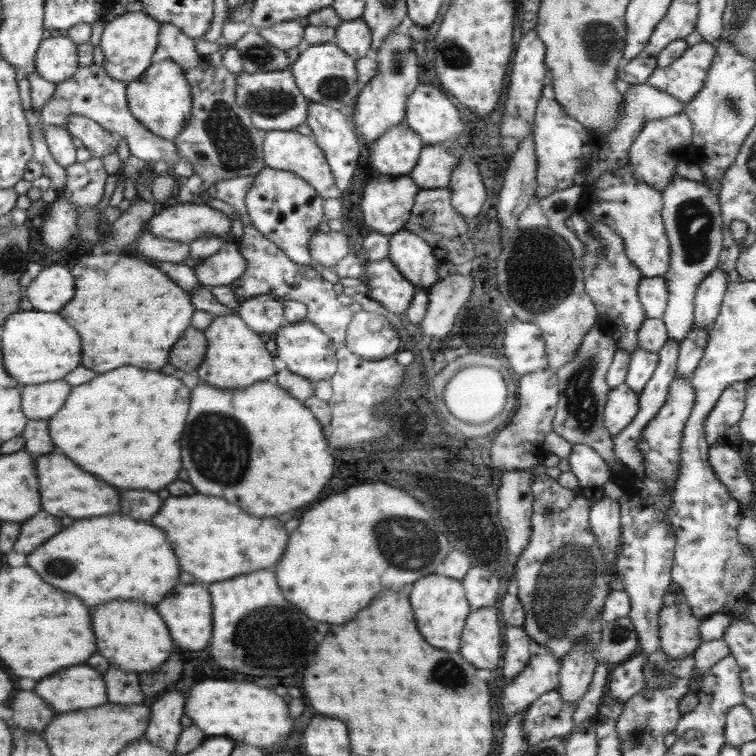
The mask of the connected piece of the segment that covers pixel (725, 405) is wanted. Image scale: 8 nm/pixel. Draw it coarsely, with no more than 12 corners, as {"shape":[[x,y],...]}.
{"shape":[[745,381],[730,384],[705,418],[709,446],[741,444]]}

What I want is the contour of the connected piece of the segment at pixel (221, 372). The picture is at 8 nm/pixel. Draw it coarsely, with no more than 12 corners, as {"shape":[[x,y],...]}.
{"shape":[[240,315],[214,316],[196,372],[214,388],[274,379],[275,357]]}

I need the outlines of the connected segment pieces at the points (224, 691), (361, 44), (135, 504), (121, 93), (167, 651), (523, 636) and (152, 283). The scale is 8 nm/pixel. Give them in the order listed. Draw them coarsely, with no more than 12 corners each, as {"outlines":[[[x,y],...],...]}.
{"outlines":[[[204,680],[186,714],[206,734],[266,749],[294,718],[250,682]],[[363,17],[341,21],[334,42],[355,61],[372,54]],[[122,490],[120,512],[150,520],[162,498],[148,490]],[[79,66],[46,100],[44,126],[84,115],[125,137],[130,155],[190,178],[194,166],[172,141],[142,126],[127,83],[104,67]],[[146,604],[92,614],[98,652],[126,672],[160,668],[174,640]],[[506,626],[504,668],[508,683],[530,661],[533,639],[522,627]],[[122,252],[72,266],[58,313],[95,373],[160,371],[191,325],[187,293]]]}

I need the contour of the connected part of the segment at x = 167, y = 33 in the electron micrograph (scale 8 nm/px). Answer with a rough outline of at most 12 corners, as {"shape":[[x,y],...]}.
{"shape":[[160,23],[158,47],[183,69],[196,68],[196,41]]}

